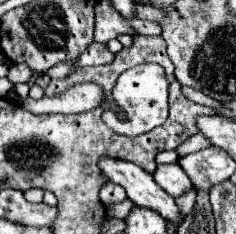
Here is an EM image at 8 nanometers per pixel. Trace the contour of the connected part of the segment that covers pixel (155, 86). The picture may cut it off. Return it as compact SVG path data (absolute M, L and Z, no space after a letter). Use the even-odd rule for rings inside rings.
M142 63L126 69L110 93L112 107L106 107L102 121L118 135L136 137L162 125L168 117L168 81L164 69L158 64Z

